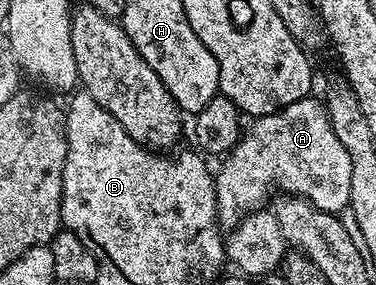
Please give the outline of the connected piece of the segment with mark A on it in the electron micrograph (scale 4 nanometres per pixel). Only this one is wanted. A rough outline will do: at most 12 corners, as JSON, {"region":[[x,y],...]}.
{"region":[[310,95],[258,117],[216,170],[217,224],[273,185],[340,214],[351,155]]}

